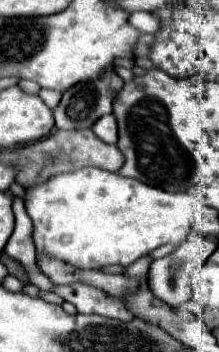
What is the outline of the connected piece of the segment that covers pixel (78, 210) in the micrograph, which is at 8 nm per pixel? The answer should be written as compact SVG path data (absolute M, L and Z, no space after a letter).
M85 167L71 173L55 175L47 183L27 189L25 199L27 213L33 219L35 247L43 249L43 253L63 257L63 261L69 261L71 265L81 269L101 269L107 265L127 267L161 245L179 245L193 231L195 213L201 209L201 205L203 197L199 187L191 187L179 193L167 193L143 181L121 177L119 173L97 167Z

